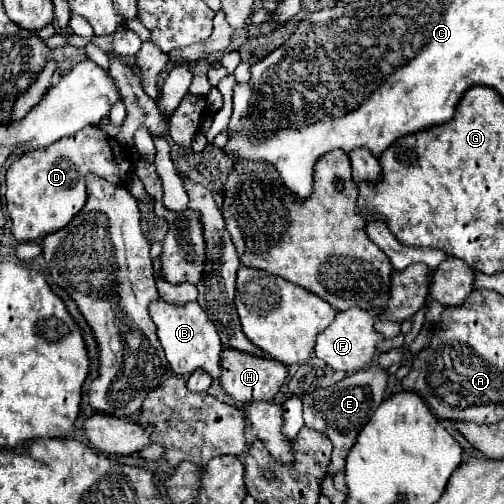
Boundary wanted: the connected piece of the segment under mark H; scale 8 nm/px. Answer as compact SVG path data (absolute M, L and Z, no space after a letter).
M226 348L222 352L222 360L220 360L220 366L222 366L222 376L220 376L220 384L222 388L238 402L244 402L244 404L250 404L254 400L272 400L282 382L286 380L288 376L288 368L280 362L274 362L274 360L268 360L268 358L262 358L262 356L254 356L254 354L246 354L246 352L238 352L234 348Z

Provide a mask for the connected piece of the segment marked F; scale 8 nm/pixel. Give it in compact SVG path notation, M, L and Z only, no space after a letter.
M348 308L344 312L338 312L334 322L322 330L316 338L316 356L330 364L334 370L342 370L346 374L358 372L358 368L368 368L372 360L376 358L376 346L384 340L380 332L374 330L376 312L362 310L362 308Z

